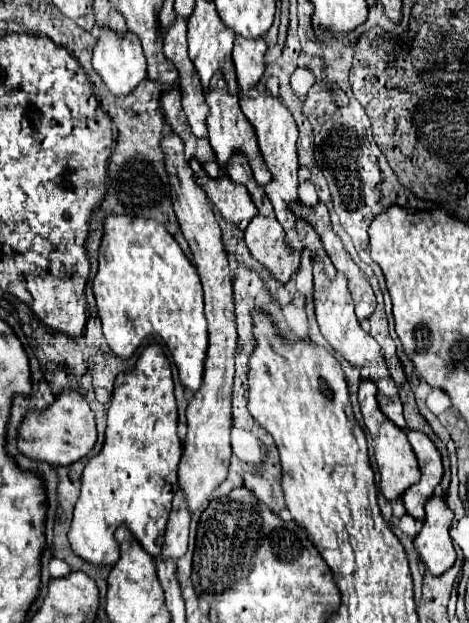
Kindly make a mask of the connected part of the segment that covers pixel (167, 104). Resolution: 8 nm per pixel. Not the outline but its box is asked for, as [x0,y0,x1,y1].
[159,88,199,158]

